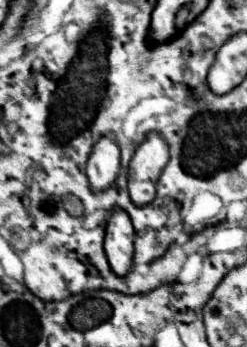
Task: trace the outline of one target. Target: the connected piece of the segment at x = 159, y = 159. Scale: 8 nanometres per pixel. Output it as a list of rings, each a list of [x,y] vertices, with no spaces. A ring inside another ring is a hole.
[[[148,132],[138,144],[128,172],[128,190],[134,204],[150,204],[156,196],[156,182],[168,164],[168,144],[158,132]]]

